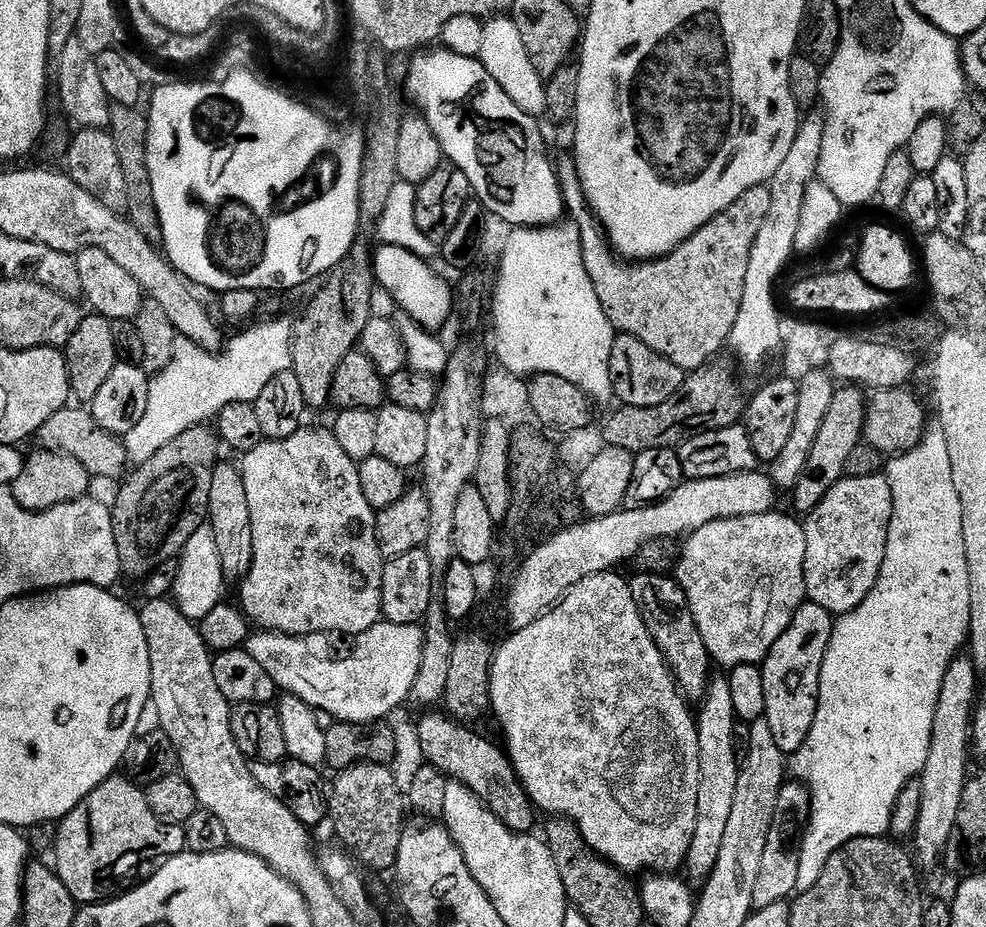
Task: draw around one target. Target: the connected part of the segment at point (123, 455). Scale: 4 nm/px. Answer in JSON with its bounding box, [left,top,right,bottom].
[36,406,130,481]

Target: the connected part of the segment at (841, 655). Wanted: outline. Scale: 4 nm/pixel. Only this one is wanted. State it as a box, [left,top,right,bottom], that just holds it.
[790,426,970,893]

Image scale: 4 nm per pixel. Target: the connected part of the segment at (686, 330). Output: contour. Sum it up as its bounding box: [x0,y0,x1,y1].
[555,158,770,374]

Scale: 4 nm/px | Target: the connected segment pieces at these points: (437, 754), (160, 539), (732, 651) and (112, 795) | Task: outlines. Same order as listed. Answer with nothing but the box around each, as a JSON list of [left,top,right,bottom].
[[416,710,538,833],[110,423,220,577],[674,510,806,670],[54,774,188,906]]

